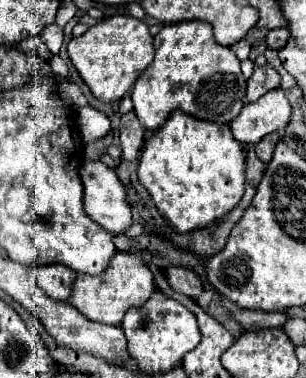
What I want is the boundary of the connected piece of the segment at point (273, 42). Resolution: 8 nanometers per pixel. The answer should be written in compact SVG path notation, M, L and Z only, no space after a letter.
M287 28L271 30L265 40L267 40L267 46L269 46L271 50L281 50L281 48L287 44L287 40L289 40L289 30L287 30Z

